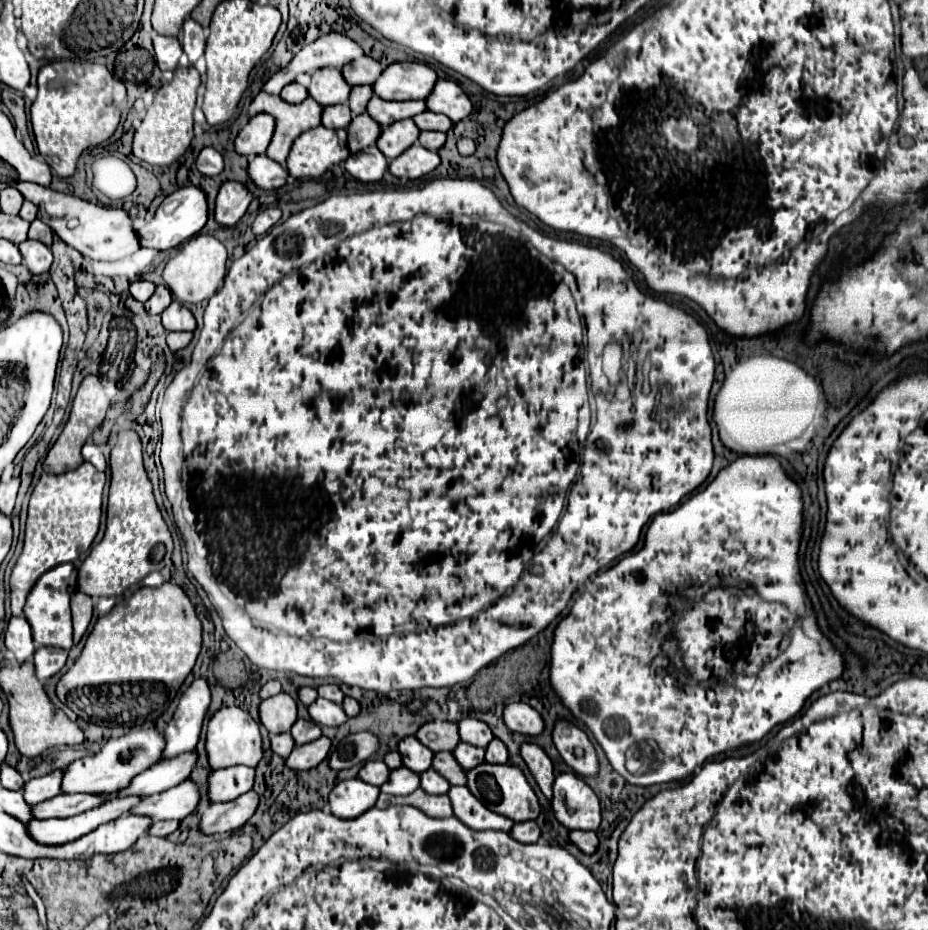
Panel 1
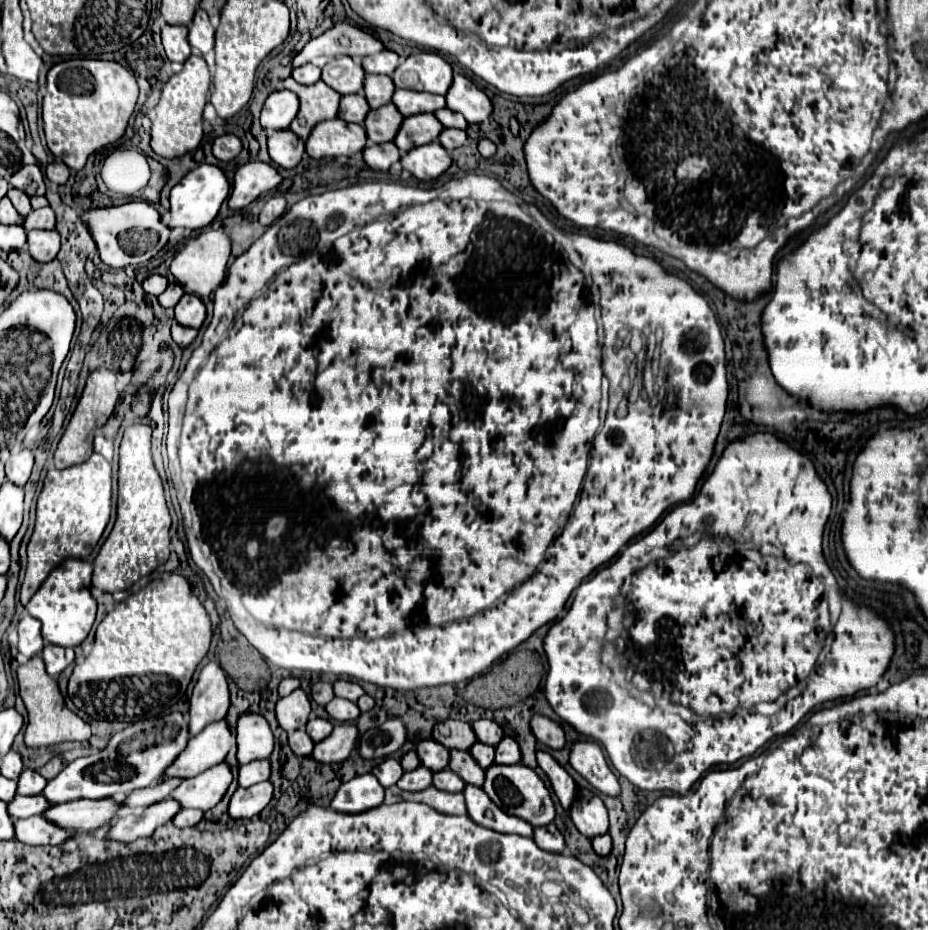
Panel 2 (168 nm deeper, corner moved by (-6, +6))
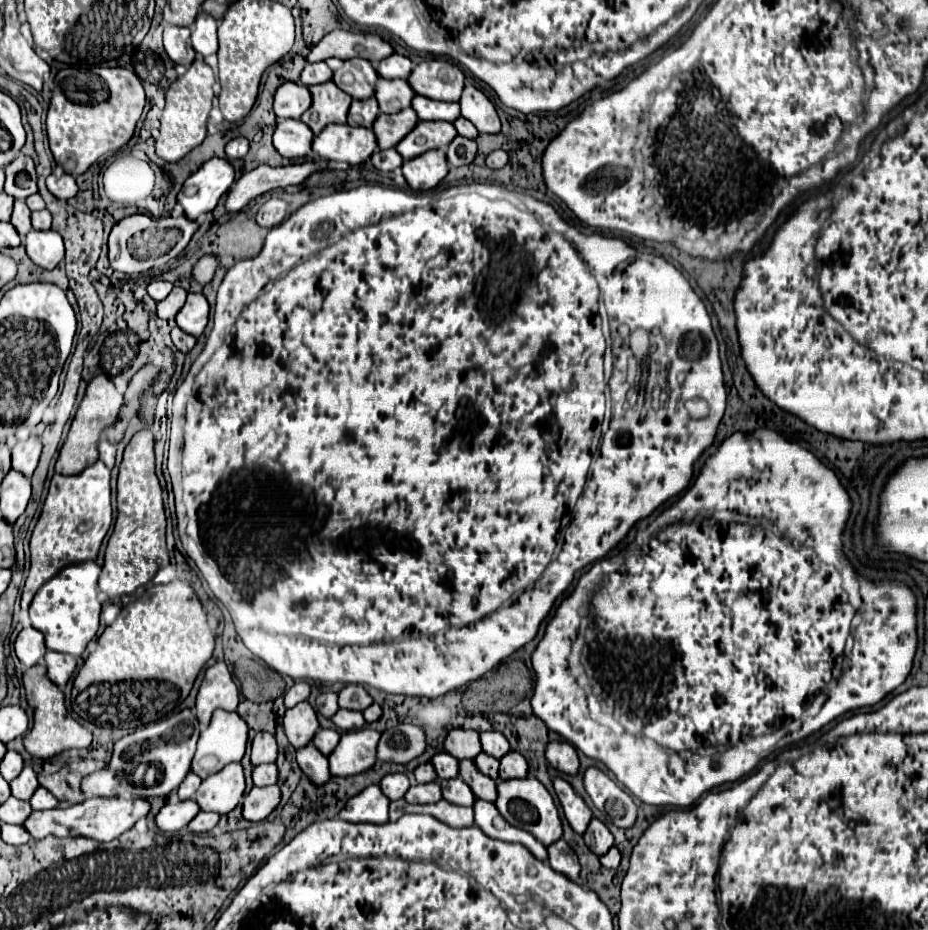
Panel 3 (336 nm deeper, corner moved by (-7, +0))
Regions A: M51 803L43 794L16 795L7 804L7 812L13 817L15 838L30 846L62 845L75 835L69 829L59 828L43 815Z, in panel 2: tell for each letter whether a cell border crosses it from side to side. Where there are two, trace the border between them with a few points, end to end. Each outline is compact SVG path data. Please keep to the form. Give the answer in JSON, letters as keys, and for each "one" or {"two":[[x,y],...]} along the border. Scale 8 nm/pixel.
{"A":{"two":[[42,814],[34,814],[26,818],[20,817],[13,820]]}}

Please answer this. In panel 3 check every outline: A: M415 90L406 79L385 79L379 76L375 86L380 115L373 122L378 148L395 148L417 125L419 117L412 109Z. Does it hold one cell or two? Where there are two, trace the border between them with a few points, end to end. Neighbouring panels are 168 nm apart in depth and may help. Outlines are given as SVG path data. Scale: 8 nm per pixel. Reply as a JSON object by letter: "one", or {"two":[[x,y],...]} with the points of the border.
{"A":{"two":[[411,107],[407,106],[393,113],[380,113]]}}

